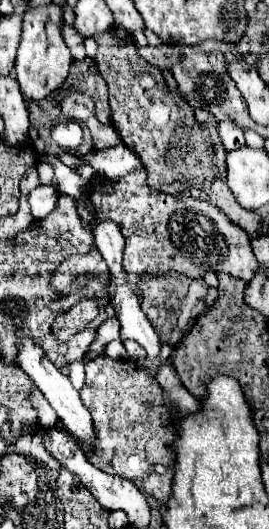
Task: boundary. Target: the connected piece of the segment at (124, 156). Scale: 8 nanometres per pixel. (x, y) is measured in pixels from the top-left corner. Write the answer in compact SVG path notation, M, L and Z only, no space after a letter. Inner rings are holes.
M124 144L122 146L112 146L106 152L104 150L92 150L88 154L80 154L80 152L72 152L76 158L84 160L88 166L92 166L96 170L96 174L104 174L108 178L124 178L128 172L142 168L140 158L128 150Z

